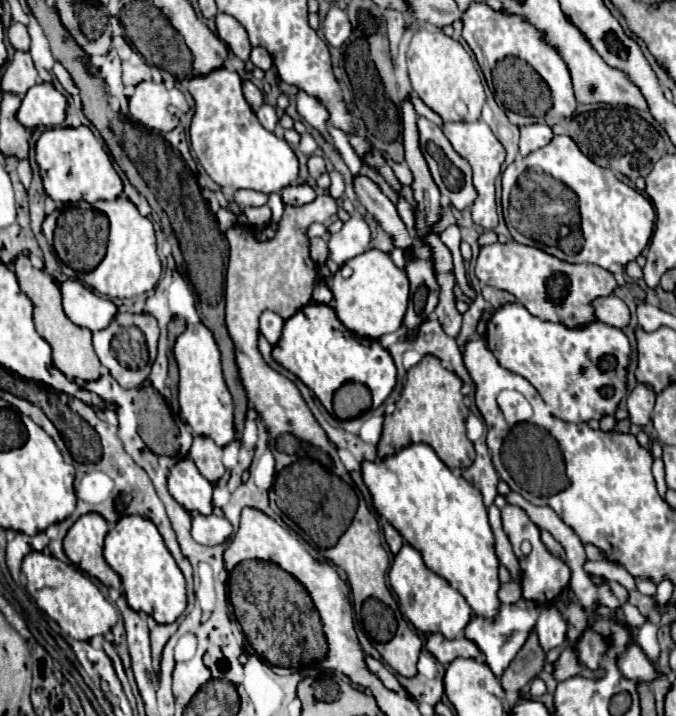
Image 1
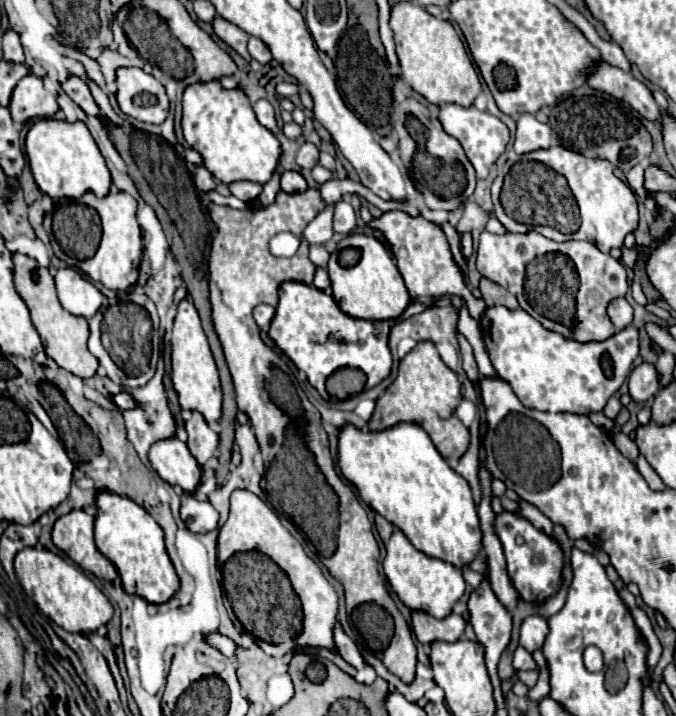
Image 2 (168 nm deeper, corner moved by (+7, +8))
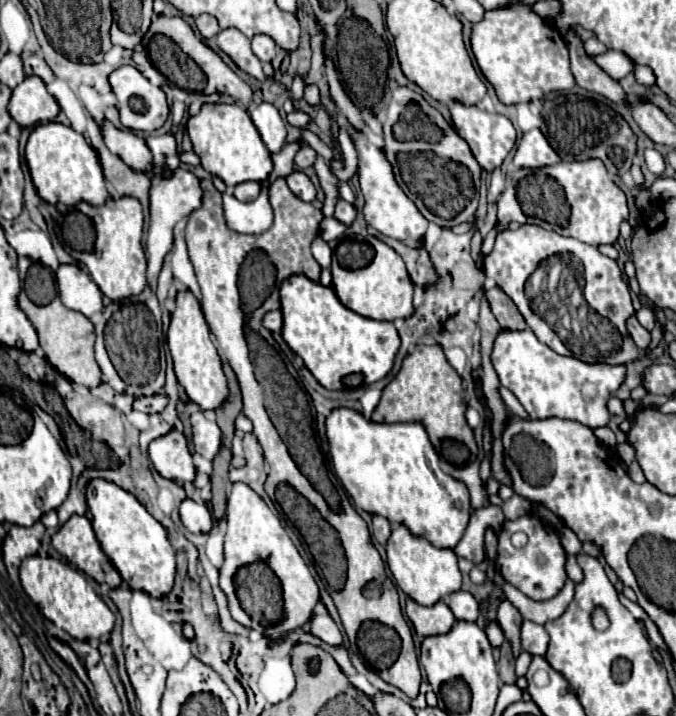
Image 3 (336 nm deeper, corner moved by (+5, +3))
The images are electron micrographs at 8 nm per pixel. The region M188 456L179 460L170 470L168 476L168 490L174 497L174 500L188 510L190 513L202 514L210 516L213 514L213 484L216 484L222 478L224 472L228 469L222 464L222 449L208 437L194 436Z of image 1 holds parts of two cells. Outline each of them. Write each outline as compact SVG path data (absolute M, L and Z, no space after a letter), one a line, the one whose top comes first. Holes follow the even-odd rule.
M194 436L188 459L194 462L200 474L210 482L216 484L228 469L222 464L222 449L208 437Z
M188 457L179 460L170 470L168 490L174 500L190 513L213 514L213 484L210 484Z

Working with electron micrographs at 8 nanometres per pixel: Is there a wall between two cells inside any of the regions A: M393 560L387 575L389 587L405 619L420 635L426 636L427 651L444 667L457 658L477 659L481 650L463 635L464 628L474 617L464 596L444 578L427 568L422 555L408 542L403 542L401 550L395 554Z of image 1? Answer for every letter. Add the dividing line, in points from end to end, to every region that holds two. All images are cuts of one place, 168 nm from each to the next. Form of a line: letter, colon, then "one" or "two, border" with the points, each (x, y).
A: two, border (462, 635), (459, 634), (456, 637), (447, 638), (435, 632), (426, 636)

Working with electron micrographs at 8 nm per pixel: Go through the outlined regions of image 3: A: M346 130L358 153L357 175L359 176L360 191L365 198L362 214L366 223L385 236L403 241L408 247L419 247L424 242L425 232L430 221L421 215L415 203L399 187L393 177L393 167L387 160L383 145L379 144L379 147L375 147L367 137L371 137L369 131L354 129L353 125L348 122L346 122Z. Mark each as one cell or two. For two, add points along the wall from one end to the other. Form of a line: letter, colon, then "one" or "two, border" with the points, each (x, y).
A: one

